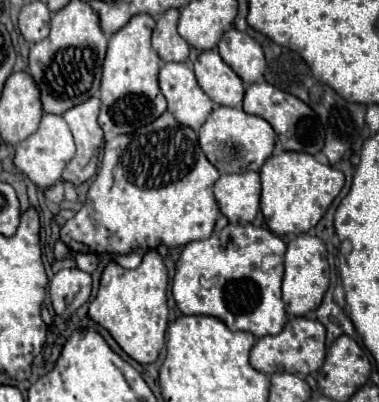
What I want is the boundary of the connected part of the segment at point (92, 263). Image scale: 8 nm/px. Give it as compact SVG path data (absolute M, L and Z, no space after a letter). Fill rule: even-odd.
M78 253L76 255L76 263L78 263L78 267L82 271L92 273L98 267L98 255L94 255L94 253Z

